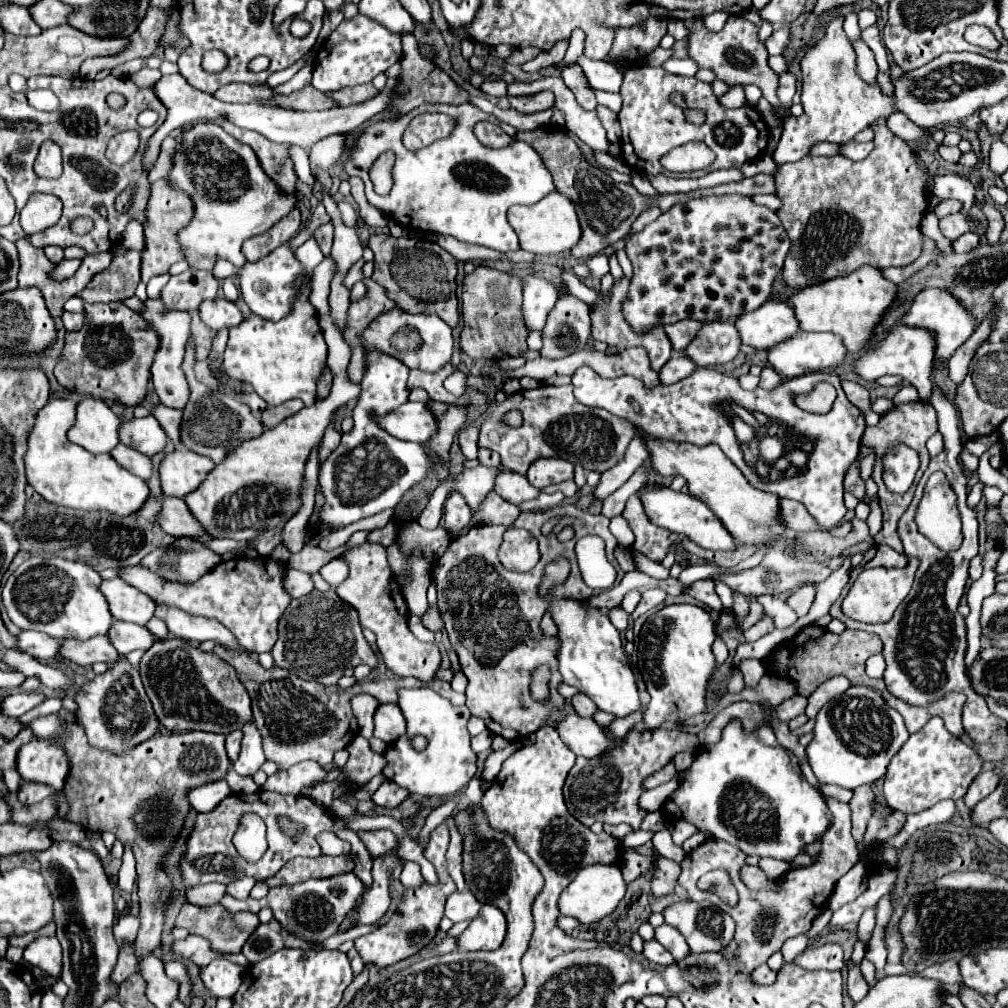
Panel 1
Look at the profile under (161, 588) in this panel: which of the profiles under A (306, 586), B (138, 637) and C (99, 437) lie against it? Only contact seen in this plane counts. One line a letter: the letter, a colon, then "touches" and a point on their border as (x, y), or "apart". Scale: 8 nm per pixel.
A: touches (284, 585)
B: apart
C: apart

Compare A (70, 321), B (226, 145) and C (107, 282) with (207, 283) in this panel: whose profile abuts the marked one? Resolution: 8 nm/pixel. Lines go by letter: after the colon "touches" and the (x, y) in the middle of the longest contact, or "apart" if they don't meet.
A: apart
B: touches (202, 269)
C: apart

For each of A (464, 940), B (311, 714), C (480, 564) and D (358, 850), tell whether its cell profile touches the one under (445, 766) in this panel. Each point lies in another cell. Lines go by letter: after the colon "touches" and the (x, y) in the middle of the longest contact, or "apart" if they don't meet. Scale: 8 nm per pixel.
A: apart
B: touches (408, 688)
C: touches (468, 710)
D: apart

